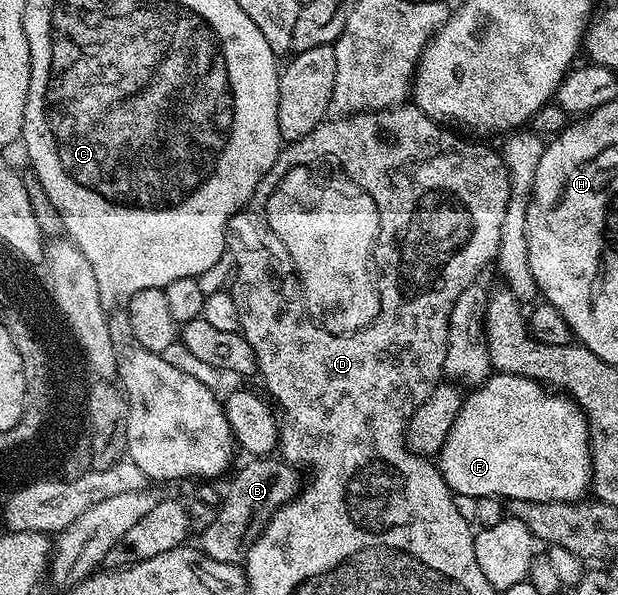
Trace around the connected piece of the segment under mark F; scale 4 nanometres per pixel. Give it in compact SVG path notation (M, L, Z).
M500 372L487 377L484 384L466 393L461 410L449 430L449 438L445 438L445 446L438 454L437 467L443 475L443 480L451 487L455 496L497 496L504 501L532 500L533 502L569 502L582 500L591 488L591 441L587 439L587 419L583 417L583 409L576 406L575 401L556 394L552 389L542 385L537 380L530 380L527 376L514 376Z

